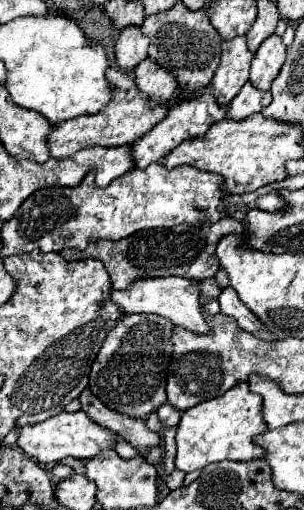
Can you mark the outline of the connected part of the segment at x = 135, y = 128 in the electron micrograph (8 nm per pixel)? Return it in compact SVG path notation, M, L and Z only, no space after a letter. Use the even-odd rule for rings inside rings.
M117 67L107 69L107 81L111 83L111 87L115 87L115 99L111 99L111 103L107 103L107 107L99 111L99 115L81 115L79 119L57 123L53 131L47 135L47 147L49 147L51 157L67 159L79 149L91 147L91 145L103 145L103 147L129 145L141 135L145 135L153 125L157 125L167 115L169 103L165 107L159 105L151 109L149 99L143 93L139 93L139 89L135 87L135 81L123 71L119 71Z

